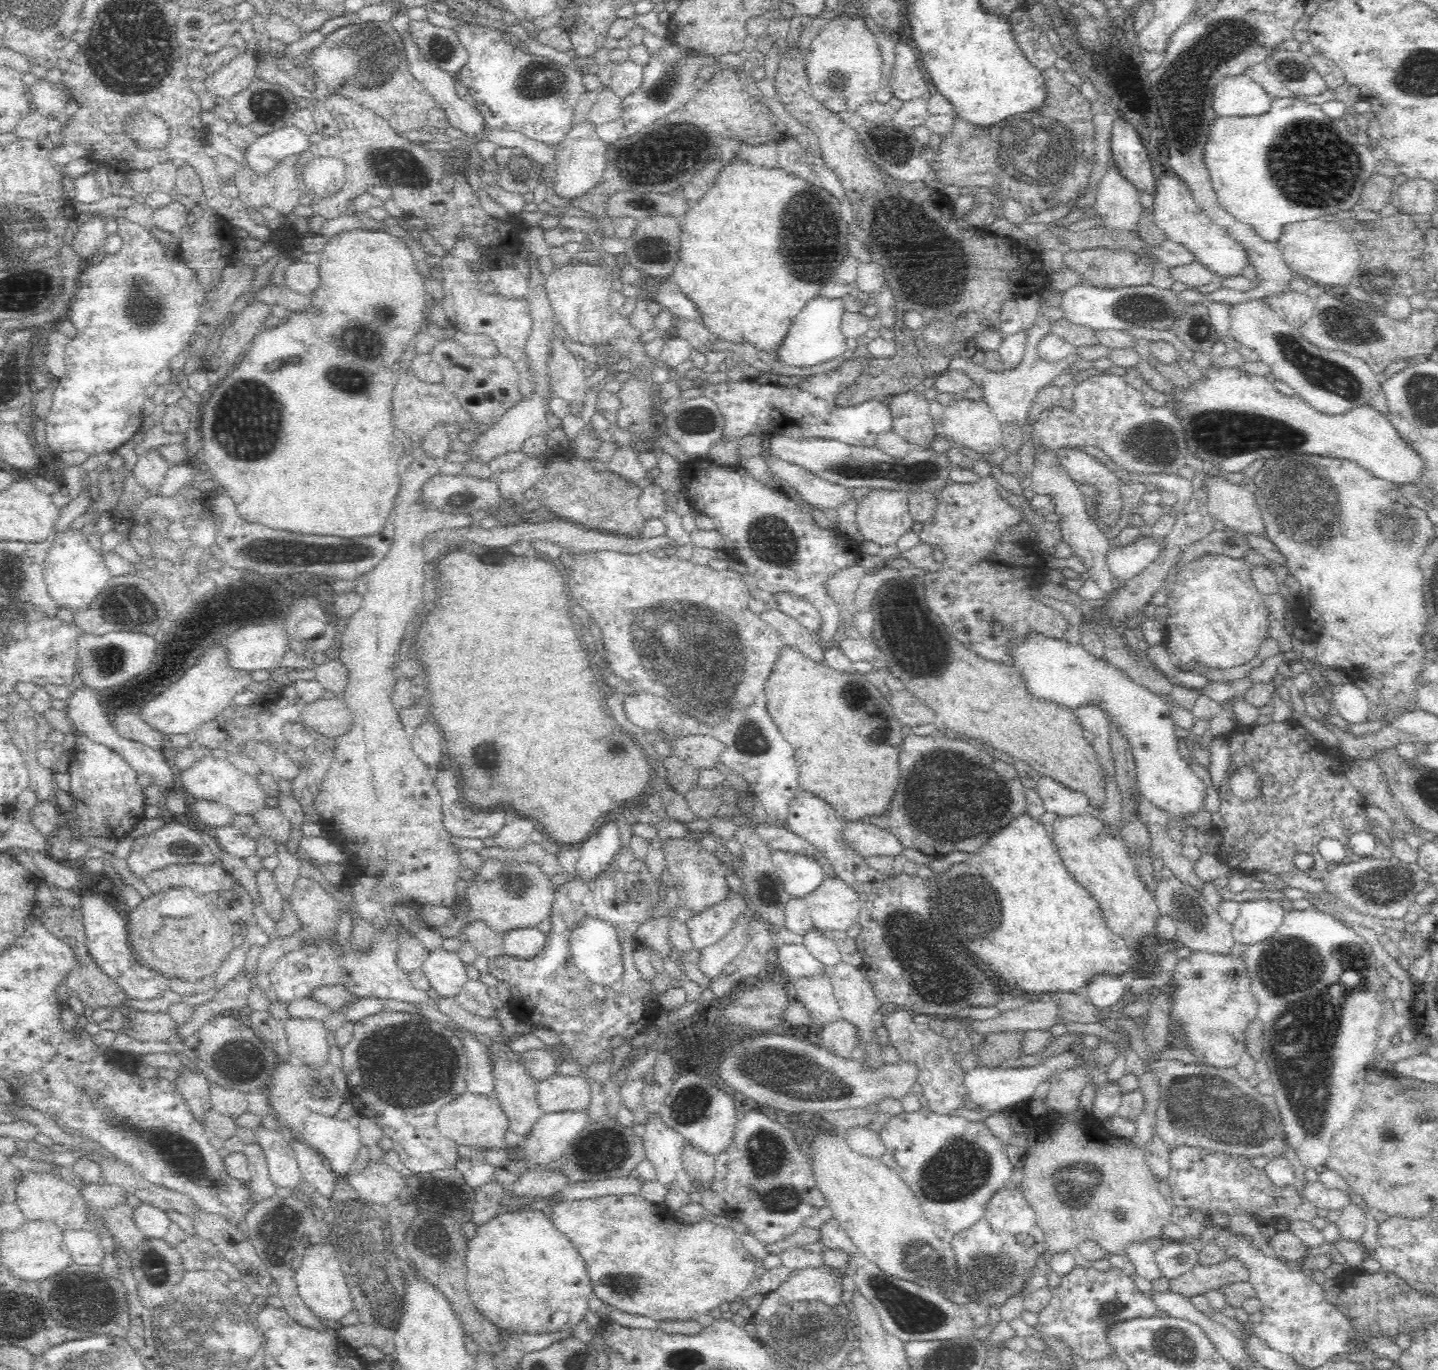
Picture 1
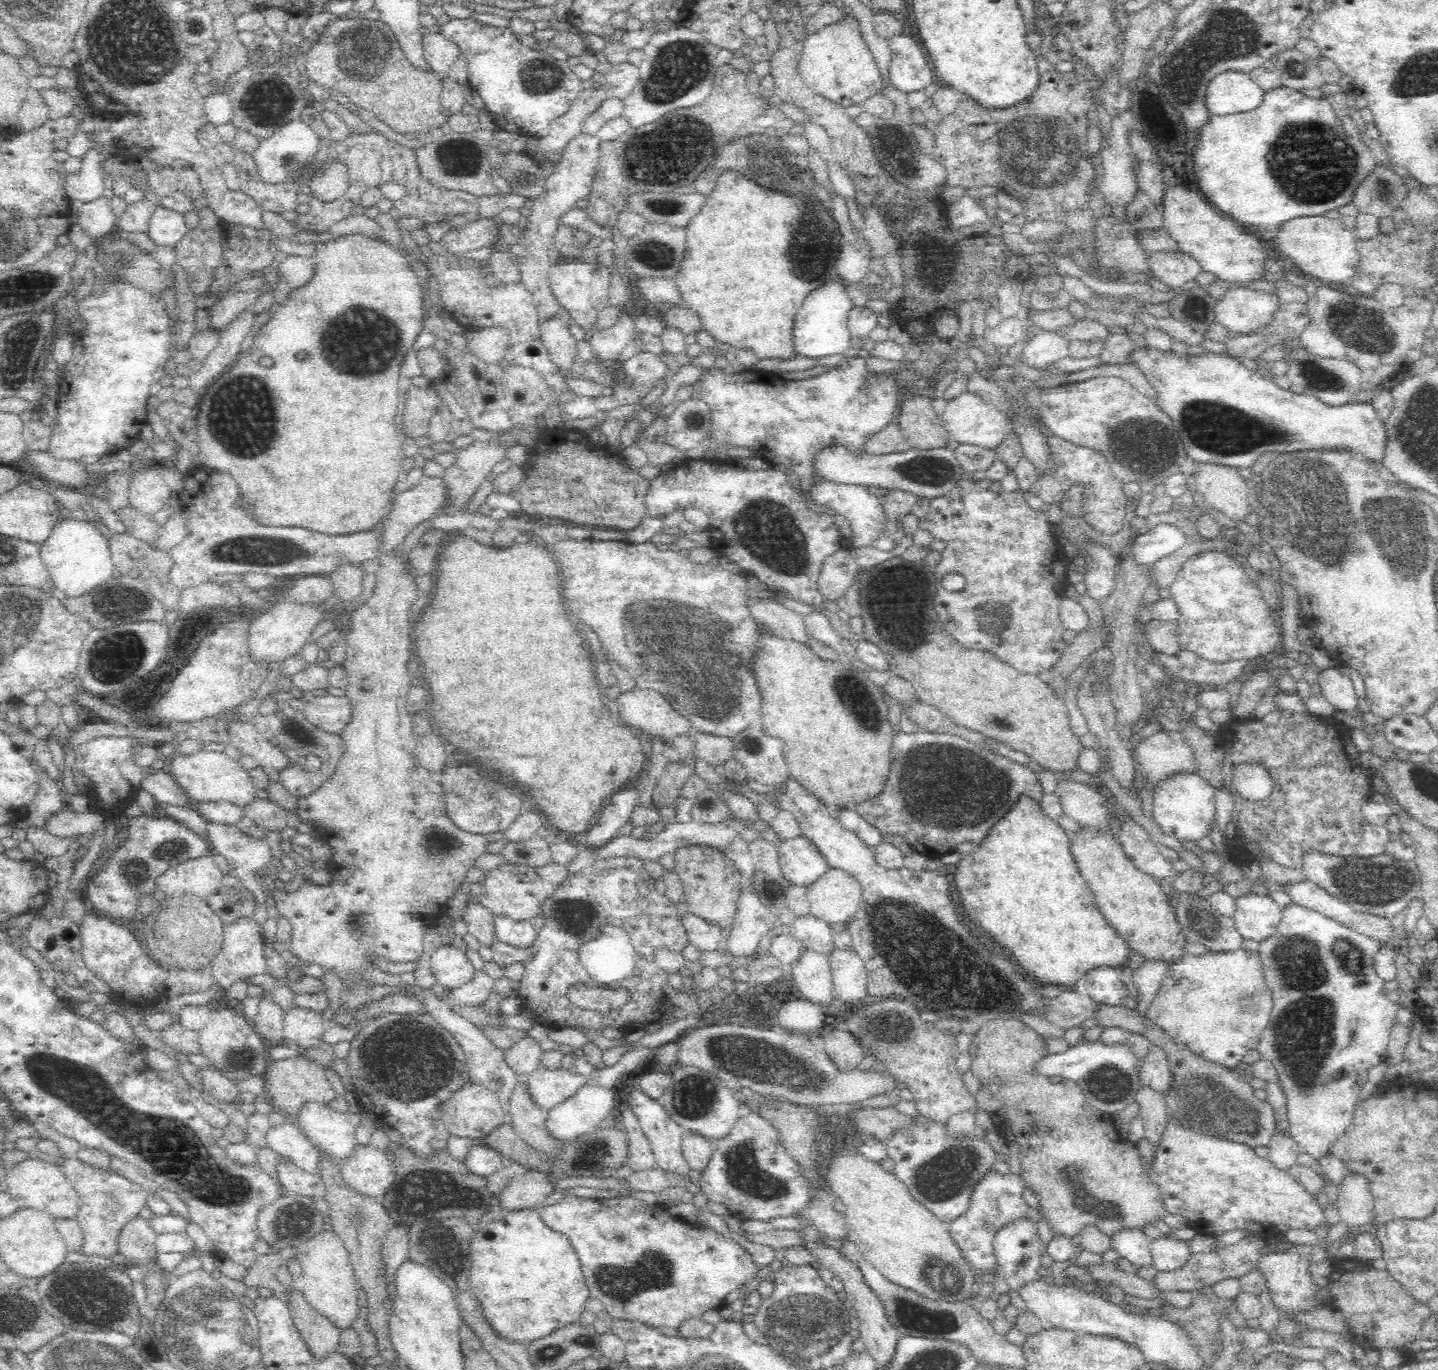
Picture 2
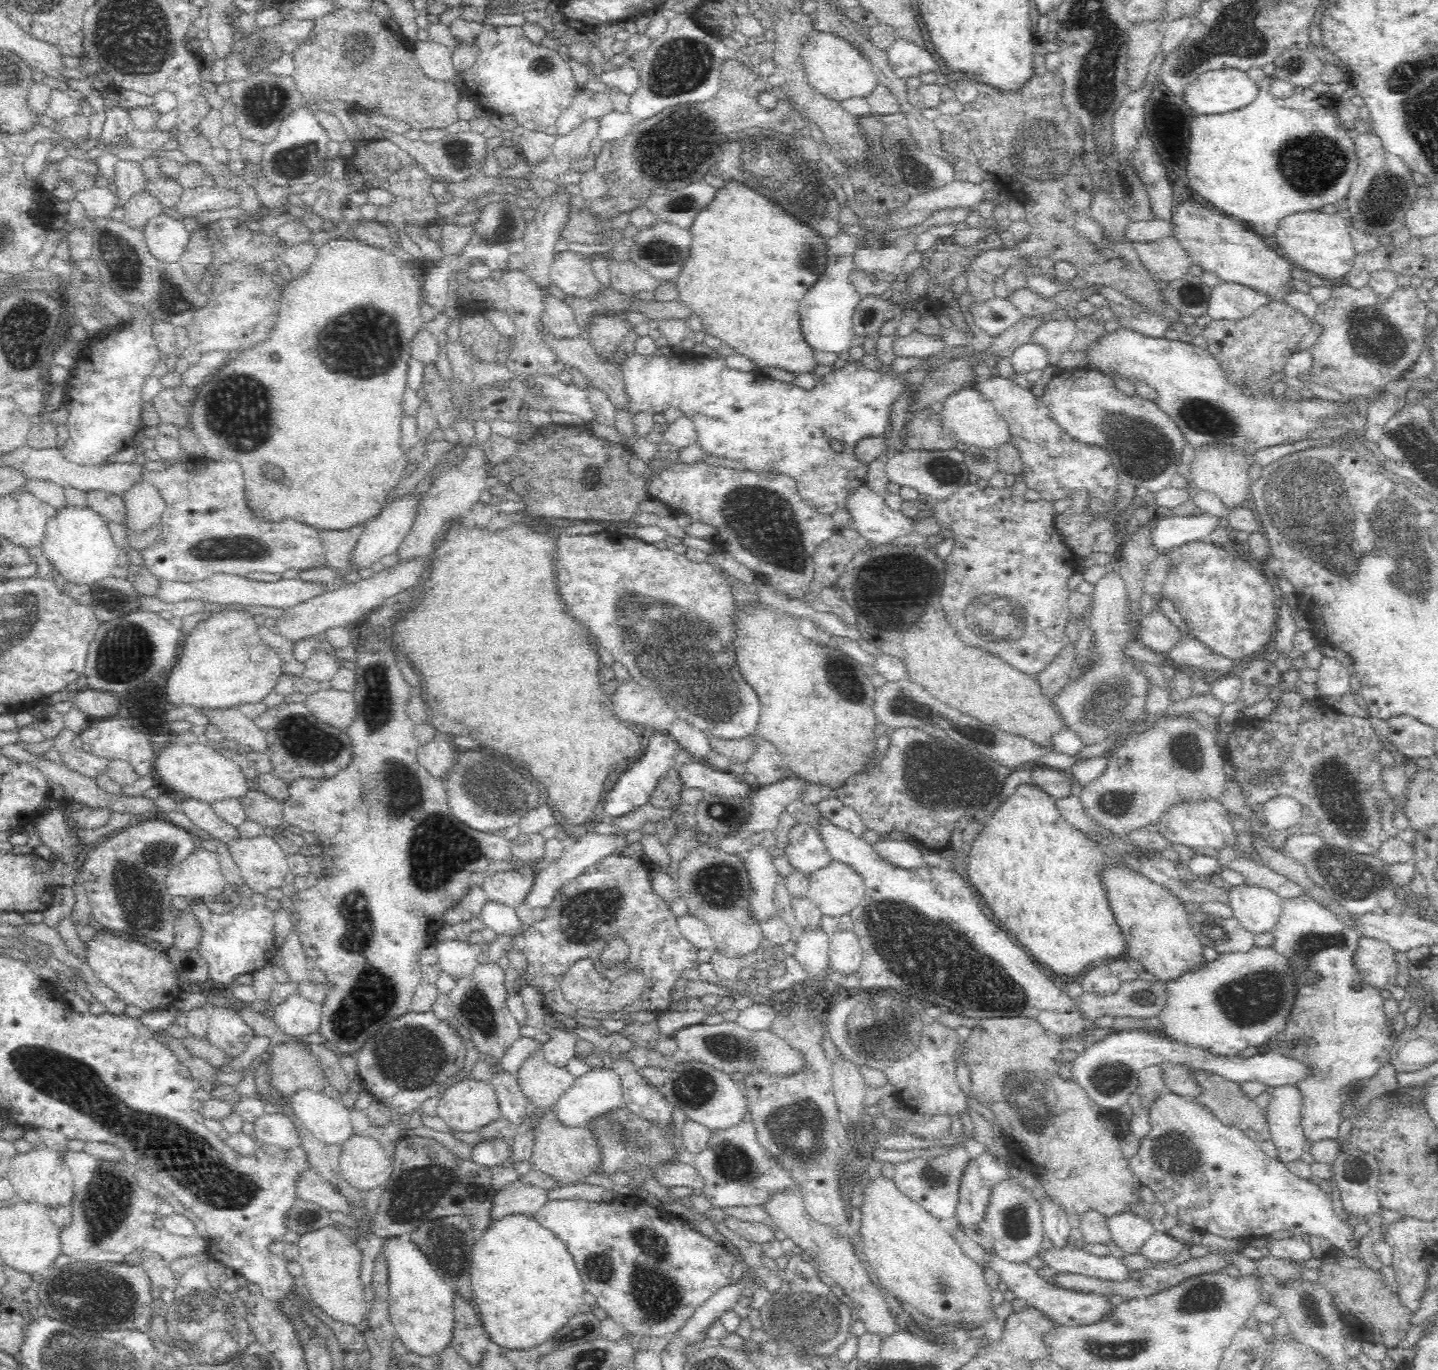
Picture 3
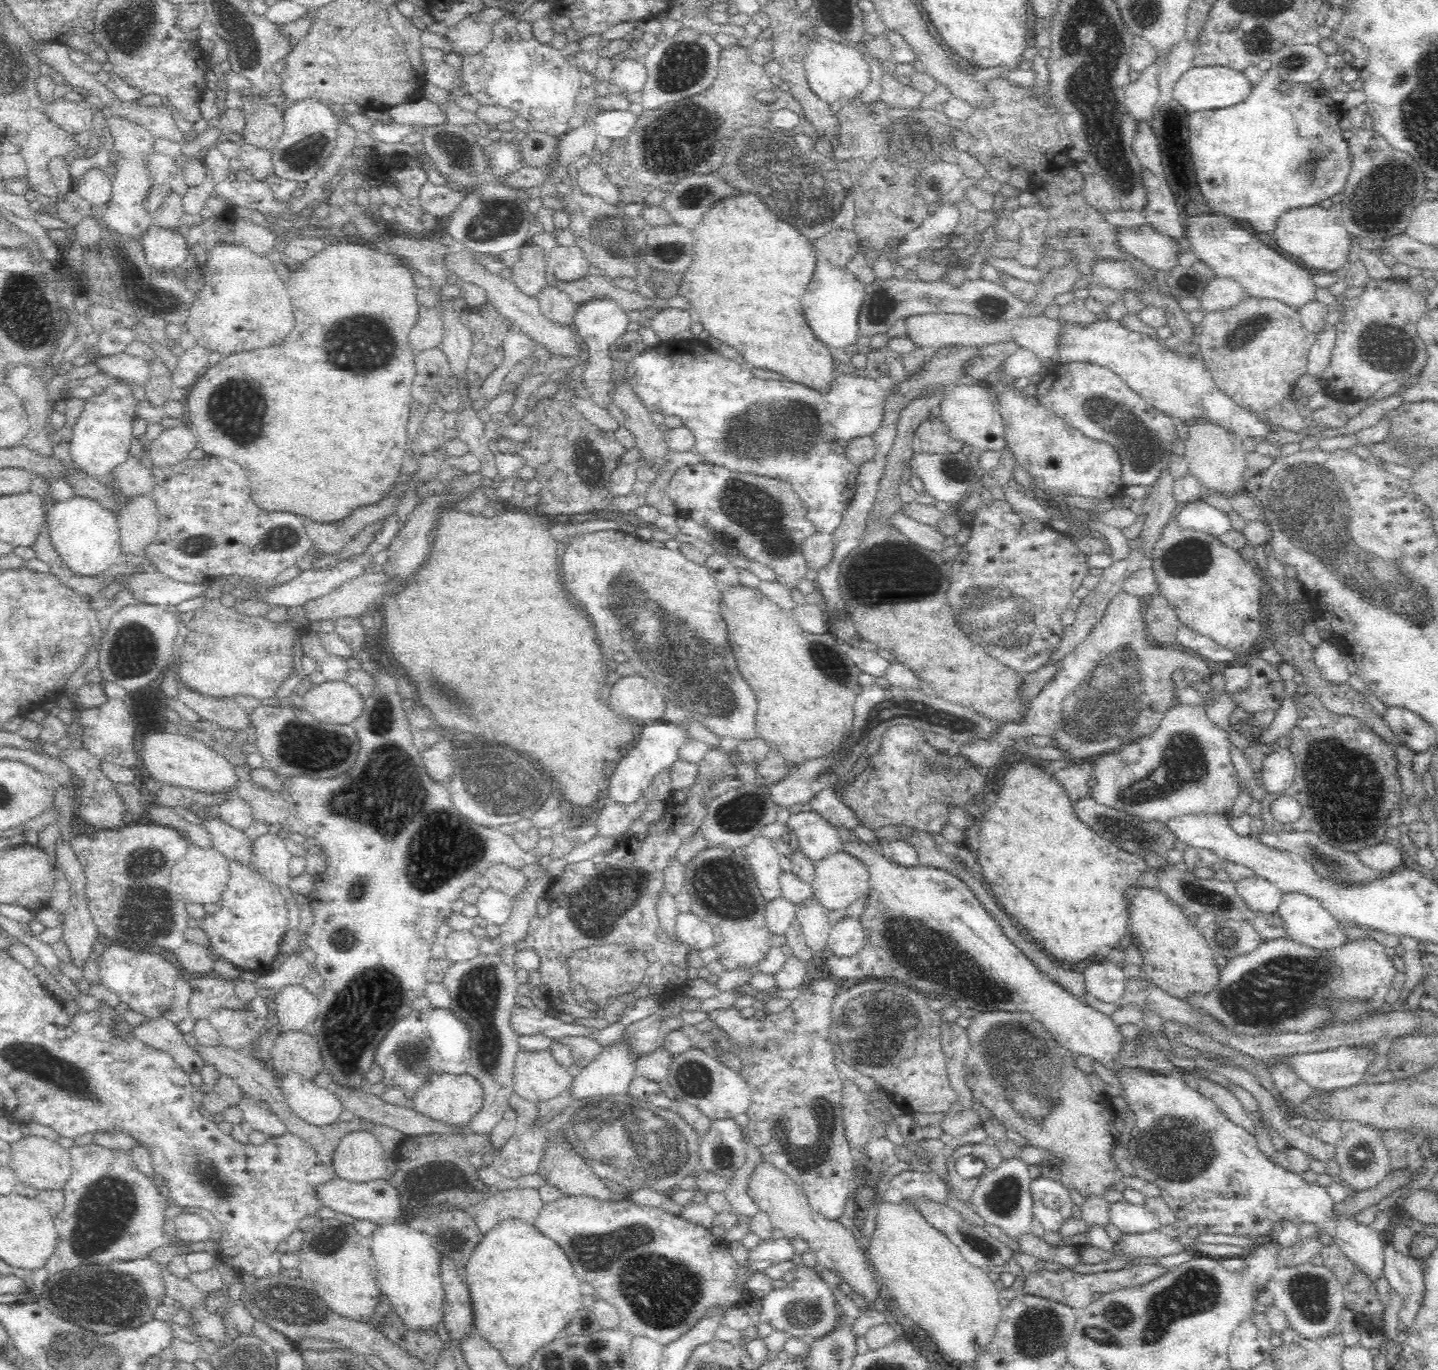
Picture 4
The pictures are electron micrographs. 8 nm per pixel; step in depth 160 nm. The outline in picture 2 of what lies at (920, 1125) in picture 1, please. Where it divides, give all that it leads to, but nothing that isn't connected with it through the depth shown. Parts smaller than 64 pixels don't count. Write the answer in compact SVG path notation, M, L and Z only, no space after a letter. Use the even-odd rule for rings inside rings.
M919 1114L910 1117L910 1122L896 1128L883 1140L887 1156L894 1160L893 1173L898 1180L907 1186L910 1194L922 1203L934 1216L950 1226L951 1223L964 1217L969 1212L973 1200L973 1192L984 1182L986 1177L994 1172L994 1164L998 1162L997 1153L990 1144L982 1138L982 1132L978 1129L972 1132L957 1132L949 1126L948 1122L938 1122L937 1119L928 1118Z

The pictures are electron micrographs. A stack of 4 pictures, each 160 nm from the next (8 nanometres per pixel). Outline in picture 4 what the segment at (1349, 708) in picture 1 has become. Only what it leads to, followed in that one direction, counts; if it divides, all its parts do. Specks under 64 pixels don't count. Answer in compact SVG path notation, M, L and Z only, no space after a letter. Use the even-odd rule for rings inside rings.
M1325 641L1314 649L1314 660L1321 670L1321 678L1332 685L1348 683L1351 674L1346 669L1348 660L1346 654L1340 648L1333 647Z

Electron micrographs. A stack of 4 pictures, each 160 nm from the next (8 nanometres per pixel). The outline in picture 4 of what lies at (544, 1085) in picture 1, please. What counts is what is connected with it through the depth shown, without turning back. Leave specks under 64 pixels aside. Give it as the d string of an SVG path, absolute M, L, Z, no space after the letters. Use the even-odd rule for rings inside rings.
M521 1050L517 1054L513 1076L513 1090L522 1098L534 1104L543 1103L568 1091L572 1083L573 1077L568 1073L568 1068L560 1066L554 1060L549 1050L538 1052L524 1052Z

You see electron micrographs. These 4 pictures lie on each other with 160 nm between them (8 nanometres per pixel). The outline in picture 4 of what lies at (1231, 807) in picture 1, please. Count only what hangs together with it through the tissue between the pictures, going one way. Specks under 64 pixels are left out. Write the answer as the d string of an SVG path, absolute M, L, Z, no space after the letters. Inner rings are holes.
M1300 690L1296 694L1294 694L1293 701L1297 708L1298 718L1294 727L1289 730L1289 732L1285 735L1284 738L1278 738L1277 740L1268 744L1260 742L1258 741L1258 739L1254 739L1248 744L1248 746L1246 746L1246 748L1241 750L1242 754L1244 755L1244 758L1246 758L1248 766L1250 766L1250 768L1254 772L1254 775L1252 776L1252 778L1254 778L1254 782L1259 782L1259 784L1261 784L1260 772L1262 763L1267 758L1268 754L1270 754L1271 752L1285 748L1286 751L1288 751L1288 753L1292 755L1292 760L1294 761L1294 776L1292 778L1290 786L1283 791L1283 794L1293 796L1296 800L1298 800L1298 802L1300 802L1302 807L1302 816L1298 818L1296 822L1284 826L1279 825L1276 821L1274 821L1274 819L1272 819L1272 815L1270 815L1269 810L1269 805L1271 804L1271 801L1274 800L1277 795L1264 794L1261 800L1261 817L1264 819L1265 829L1270 834L1281 832L1282 830L1286 832L1290 832L1290 830L1302 832L1308 831L1317 834L1324 842L1327 842L1328 844L1332 844L1334 846L1337 846L1338 848L1341 848L1342 850L1352 853L1359 853L1361 850L1364 850L1364 848L1370 848L1370 846L1376 846L1377 844L1380 844L1382 841L1386 840L1386 819L1390 814L1390 810L1394 808L1394 804L1396 804L1396 802L1398 801L1398 796L1400 796L1400 794L1402 793L1402 785L1400 784L1401 778L1398 776L1395 766L1398 761L1395 756L1393 747L1386 740L1384 740L1381 735L1378 735L1376 731L1373 731L1372 727L1367 726L1366 723L1362 722L1361 719L1357 719L1353 716L1346 714L1336 714L1334 711L1328 710L1324 705L1322 705L1320 699L1318 699L1316 696L1314 696L1314 694L1308 692L1307 690Z

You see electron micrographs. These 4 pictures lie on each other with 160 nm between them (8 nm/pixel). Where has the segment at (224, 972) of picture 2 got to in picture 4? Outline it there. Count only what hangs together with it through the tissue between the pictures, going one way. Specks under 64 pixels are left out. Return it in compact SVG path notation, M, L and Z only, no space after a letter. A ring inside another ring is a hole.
M227 858L226 864L228 869L228 879L226 891L222 894L222 904L224 908L215 914L206 914L200 920L194 920L192 916L187 916L187 929L198 930L202 936L206 934L208 938L208 946L205 948L211 958L216 961L225 960L234 965L236 969L247 972L248 975L259 974L264 969L274 967L279 960L279 946L282 937L288 930L288 911L285 907L283 896L279 892L279 888L269 884L266 880L259 878L250 866L242 864L237 858Z

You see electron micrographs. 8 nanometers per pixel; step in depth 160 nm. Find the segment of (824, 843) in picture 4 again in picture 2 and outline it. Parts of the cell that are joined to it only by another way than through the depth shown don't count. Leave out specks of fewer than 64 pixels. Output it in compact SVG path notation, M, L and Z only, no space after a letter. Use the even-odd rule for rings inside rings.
M801 834L776 846L779 869L792 886L810 888L828 870L822 854Z

